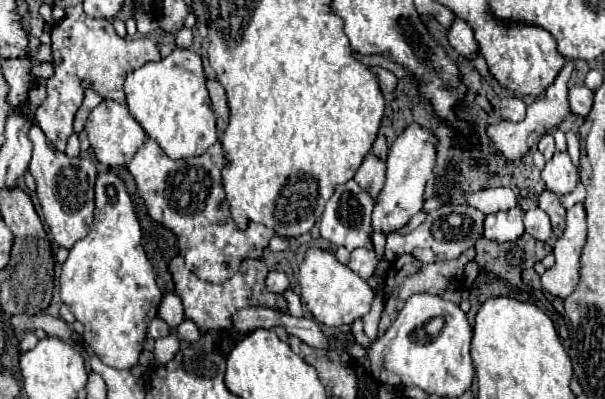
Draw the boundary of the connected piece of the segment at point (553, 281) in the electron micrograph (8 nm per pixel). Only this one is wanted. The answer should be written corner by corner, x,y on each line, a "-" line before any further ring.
575,204
567,210
567,226
563,236
557,240
553,254
557,258
555,266
549,268
541,276
541,284
547,292
559,298
567,298
577,284
579,278
579,254
585,244
587,226
585,226
585,208
583,204

